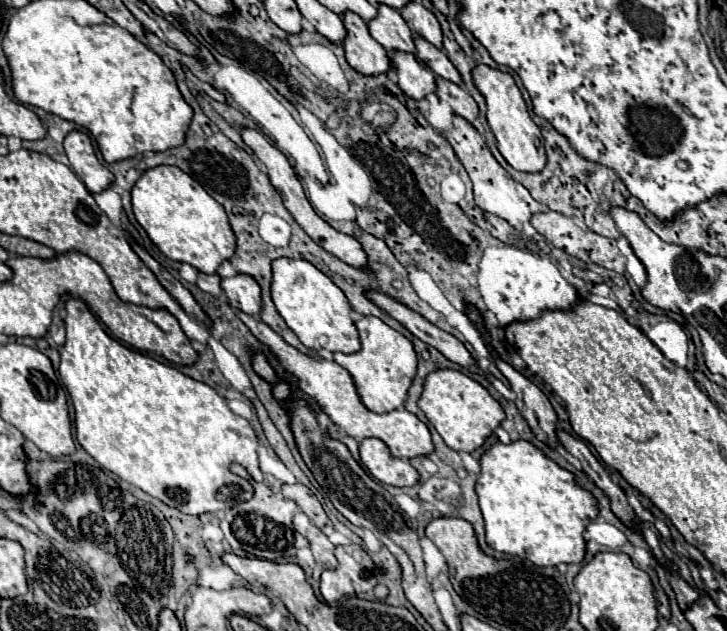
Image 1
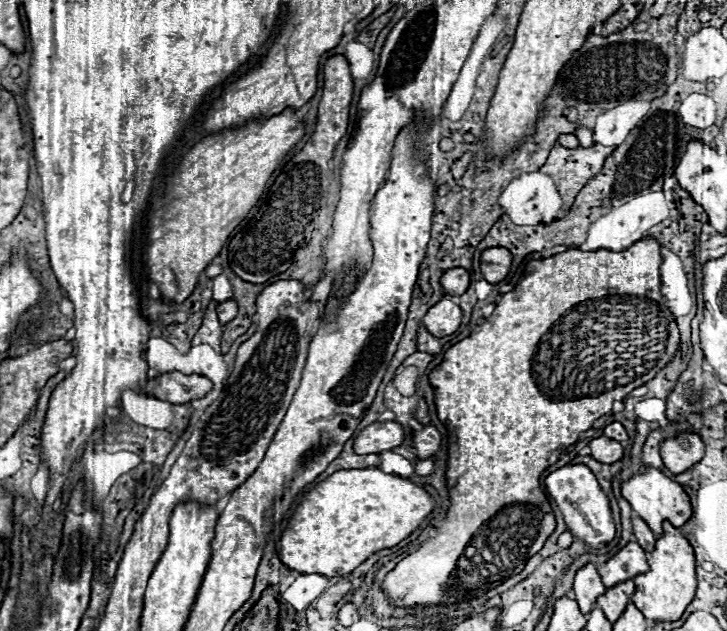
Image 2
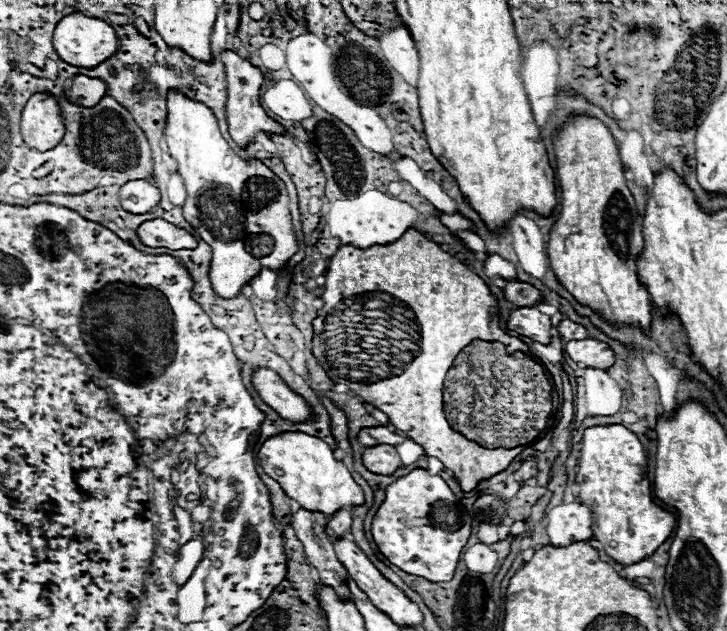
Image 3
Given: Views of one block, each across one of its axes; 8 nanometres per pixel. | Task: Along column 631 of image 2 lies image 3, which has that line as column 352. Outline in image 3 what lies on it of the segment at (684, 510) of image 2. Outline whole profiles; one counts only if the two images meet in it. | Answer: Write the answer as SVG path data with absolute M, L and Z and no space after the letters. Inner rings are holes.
M280 432L272 436L260 446L258 460L264 472L276 482L280 482L282 490L292 500L296 500L302 508L334 514L338 508L344 508L344 506L352 508L354 504L364 502L362 488L352 480L352 474L348 472L348 468L334 458L332 448L326 442L310 434Z

